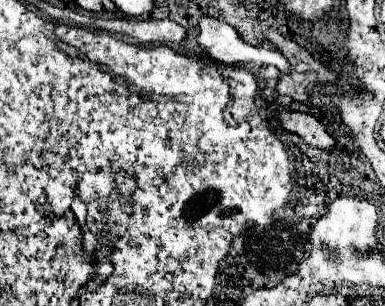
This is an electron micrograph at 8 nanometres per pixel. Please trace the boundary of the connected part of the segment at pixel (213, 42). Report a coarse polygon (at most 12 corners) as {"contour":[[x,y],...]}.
{"contour":[[199,17],[197,43],[221,63],[263,63],[289,73],[279,51],[247,45],[231,25]]}

